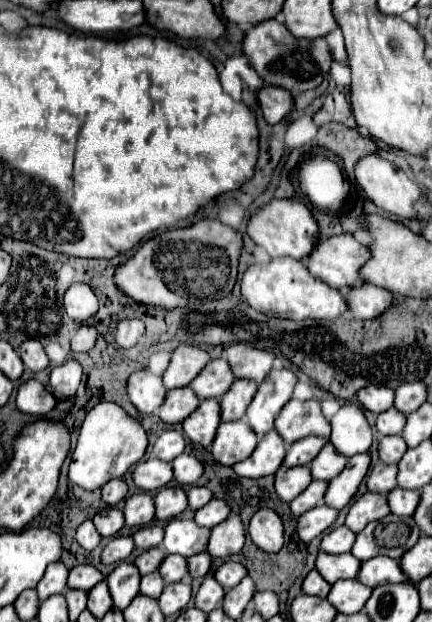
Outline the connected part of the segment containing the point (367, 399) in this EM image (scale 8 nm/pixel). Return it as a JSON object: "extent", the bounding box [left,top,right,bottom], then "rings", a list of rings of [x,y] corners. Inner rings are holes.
{"extent":[357,386,395,414],"rings":[[[369,386],[369,388],[363,388],[361,392],[357,392],[357,402],[365,410],[371,410],[375,414],[381,414],[381,412],[393,408],[393,400],[395,400],[395,392],[385,386]]]}

